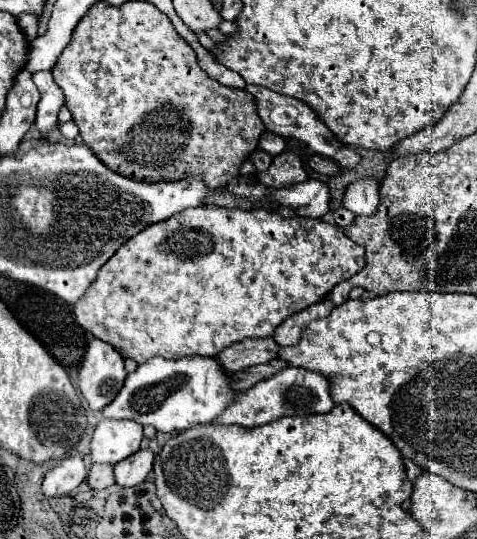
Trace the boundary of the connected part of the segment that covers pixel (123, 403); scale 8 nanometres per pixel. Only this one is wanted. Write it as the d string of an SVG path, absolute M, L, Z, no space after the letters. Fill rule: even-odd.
M185 357L185 359L161 359L139 365L127 375L119 395L101 409L105 419L131 419L141 425L153 425L163 433L179 433L193 425L209 425L235 397L229 389L229 377L219 369L215 357Z

